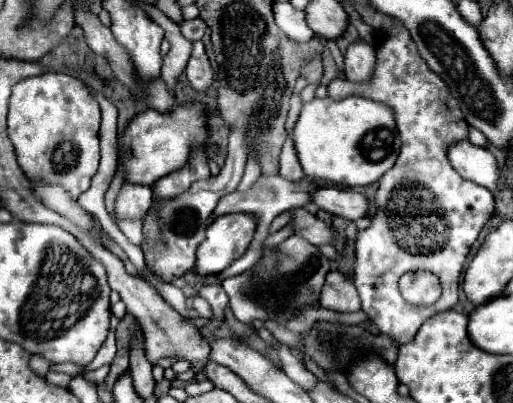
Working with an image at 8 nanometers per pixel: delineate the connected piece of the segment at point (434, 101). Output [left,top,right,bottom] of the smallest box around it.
[328,18,494,344]

